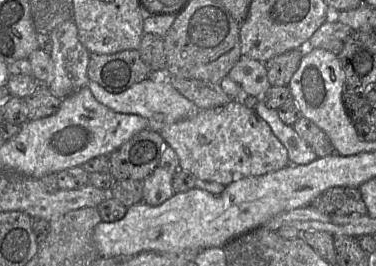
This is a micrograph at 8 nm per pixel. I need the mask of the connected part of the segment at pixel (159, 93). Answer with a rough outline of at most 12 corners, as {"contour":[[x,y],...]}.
{"contour":[[154,75],[113,94],[87,83],[109,109],[165,126],[199,110],[167,76]]}

